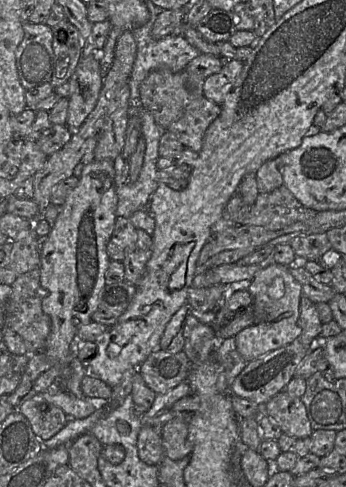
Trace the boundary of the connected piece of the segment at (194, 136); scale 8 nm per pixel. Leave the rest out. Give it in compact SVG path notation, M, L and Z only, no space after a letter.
M201 97L191 102L183 115L169 125L167 131L173 134L186 148L199 153L207 128L220 113L220 105Z

